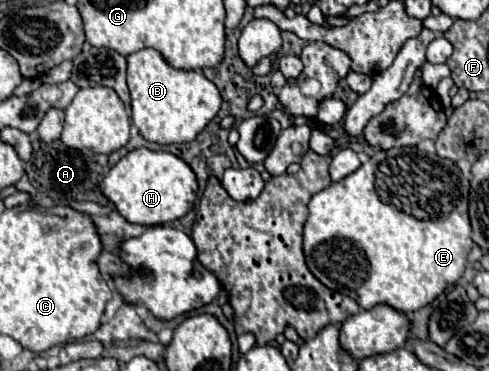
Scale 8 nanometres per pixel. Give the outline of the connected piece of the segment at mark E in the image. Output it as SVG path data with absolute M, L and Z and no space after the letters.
M391 148L391 150L375 152L369 162L361 164L355 172L351 172L349 176L345 176L339 182L333 182L329 188L317 192L311 198L311 202L309 202L309 218L307 218L305 234L303 234L303 240L305 240L303 242L303 250L305 250L305 260L307 260L309 270L327 288L353 298L365 310L373 308L375 304L389 304L389 306L409 314L409 312L415 312L415 310L419 310L419 308L423 308L427 304L431 304L447 286L455 284L463 276L465 264L467 264L467 254L469 254L469 250L473 246L469 222L471 222L469 220L469 180L455 166L455 162L451 162L447 158L441 158L437 154L429 154L429 152L419 150L419 148Z

